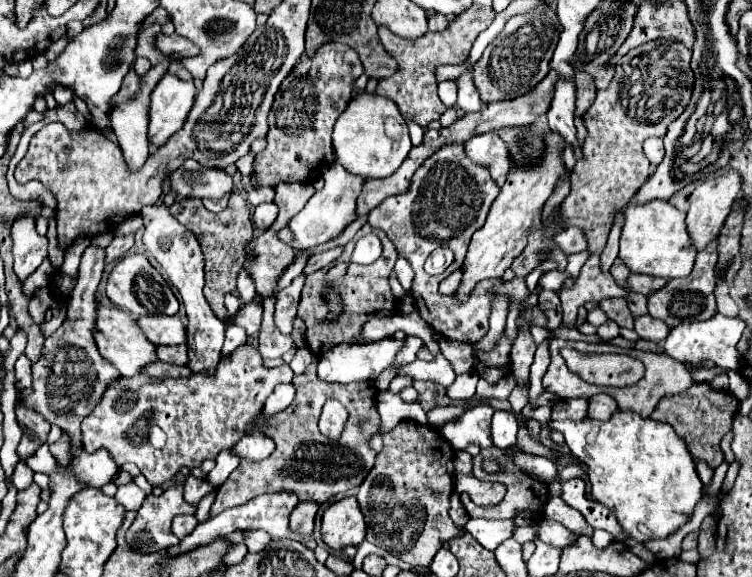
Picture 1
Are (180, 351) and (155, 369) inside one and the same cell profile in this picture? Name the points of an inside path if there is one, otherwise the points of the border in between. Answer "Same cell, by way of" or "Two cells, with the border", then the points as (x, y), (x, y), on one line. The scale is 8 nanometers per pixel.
Two cells, with the border (158, 360), (164, 361), (165, 363), (172, 363), (173, 365), (188, 366)

